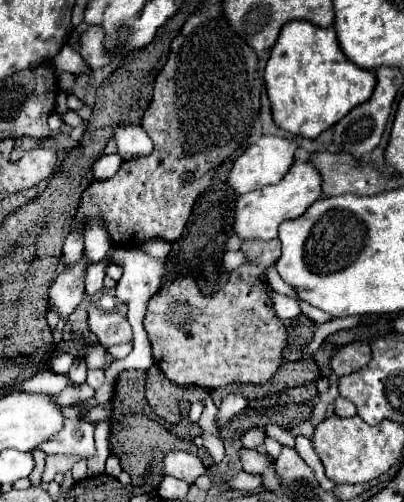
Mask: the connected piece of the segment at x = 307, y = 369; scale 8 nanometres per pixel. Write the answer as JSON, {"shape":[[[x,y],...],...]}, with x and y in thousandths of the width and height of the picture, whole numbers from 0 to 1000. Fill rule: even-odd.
{"shape":[[[757,713],[757,717],[738,717],[738,721],[703,721],[683,749],[673,749],[673,757],[663,757],[658,765],[564,765],[554,773],[535,773],[525,777],[525,793],[530,793],[530,805],[545,809],[550,793],[569,781],[594,781],[604,789],[614,789],[619,797],[634,797],[634,793],[653,793],[663,785],[678,785],[678,781],[693,781],[703,773],[728,773],[728,769],[748,769],[757,761],[782,761],[792,753],[792,737],[782,729],[782,721],[772,713]]]}

